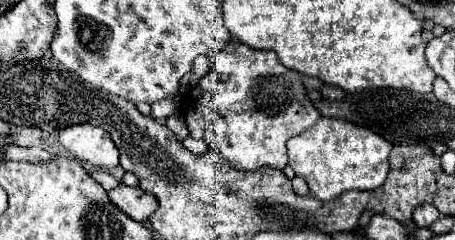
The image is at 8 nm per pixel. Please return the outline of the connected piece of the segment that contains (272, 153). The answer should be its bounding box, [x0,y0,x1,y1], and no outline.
[181,39,321,171]

